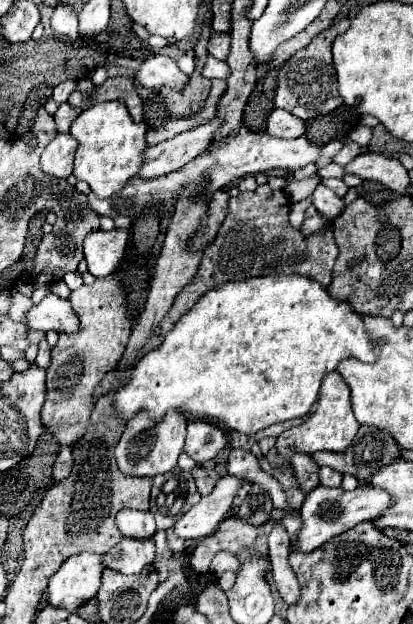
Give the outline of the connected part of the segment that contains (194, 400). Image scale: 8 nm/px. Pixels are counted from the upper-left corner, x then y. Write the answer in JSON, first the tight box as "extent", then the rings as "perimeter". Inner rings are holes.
{"extent":[116,275,380,435],"perimeter":[[[276,275],[276,277],[252,277],[248,281],[228,281],[228,283],[220,285],[218,289],[212,289],[204,297],[200,297],[200,301],[166,335],[164,343],[158,349],[152,349],[150,353],[146,353],[136,363],[136,367],[132,369],[130,383],[116,393],[116,411],[118,411],[120,419],[130,421],[138,411],[146,409],[152,415],[152,419],[160,421],[168,411],[176,409],[176,411],[182,411],[188,419],[208,419],[210,423],[224,425],[230,431],[256,435],[258,431],[270,427],[272,423],[282,423],[282,421],[288,421],[288,419],[304,417],[310,411],[310,407],[314,405],[316,397],[318,397],[322,377],[326,373],[334,371],[340,361],[360,359],[360,361],[366,361],[366,363],[374,363],[378,359],[378,351],[380,351],[380,343],[376,343],[368,335],[368,329],[366,329],[366,325],[362,321],[362,315],[352,311],[352,307],[346,301],[330,297],[328,291],[318,281],[314,281],[310,277],[304,277],[304,275],[302,277],[300,275]]]}

